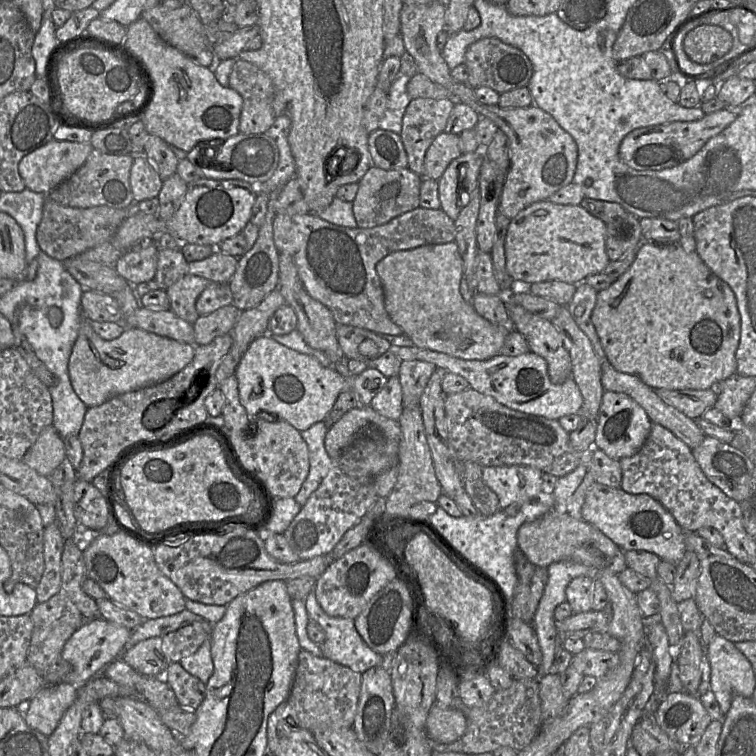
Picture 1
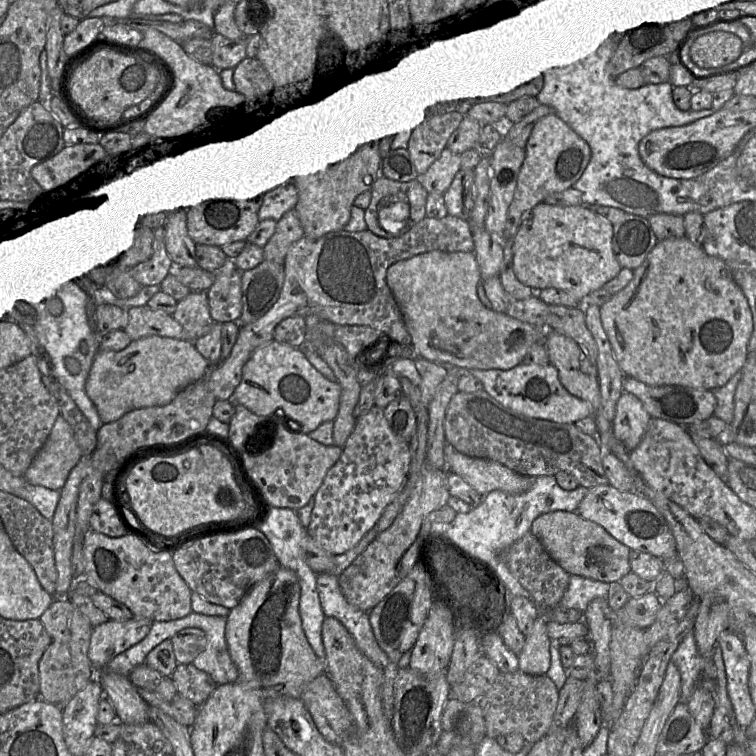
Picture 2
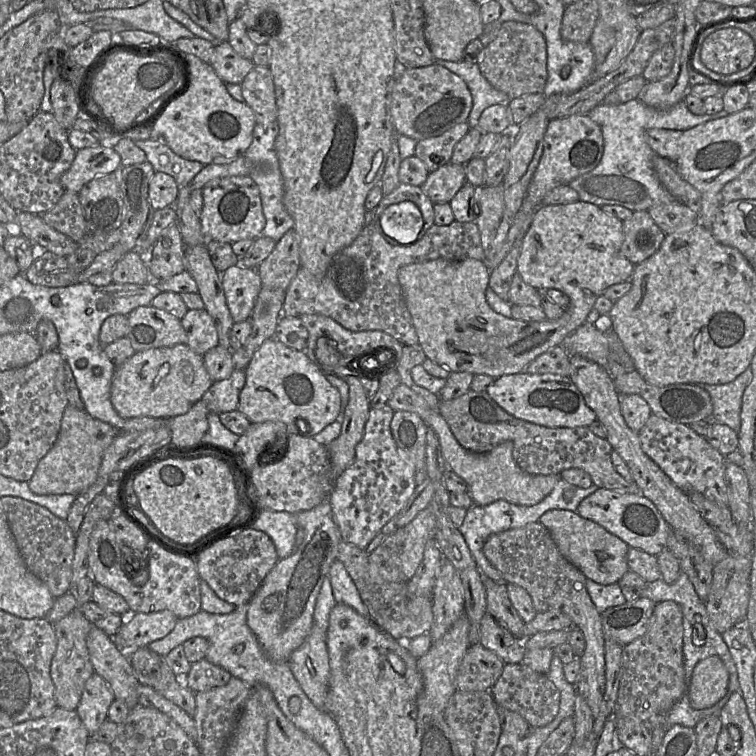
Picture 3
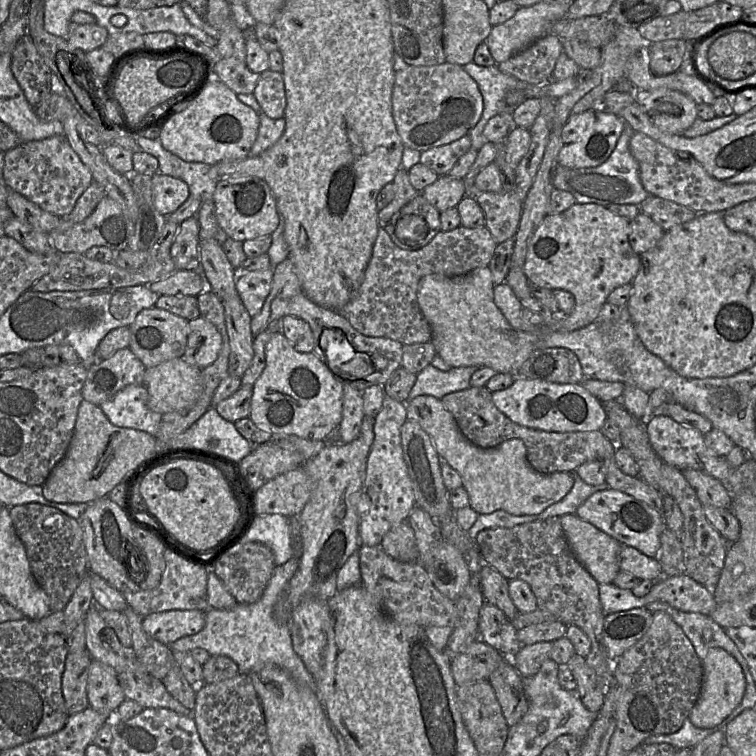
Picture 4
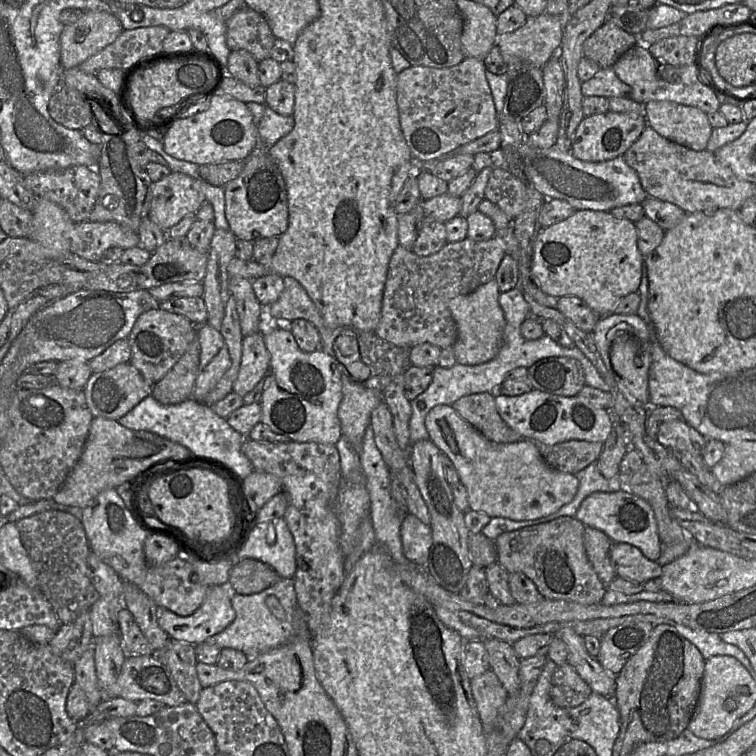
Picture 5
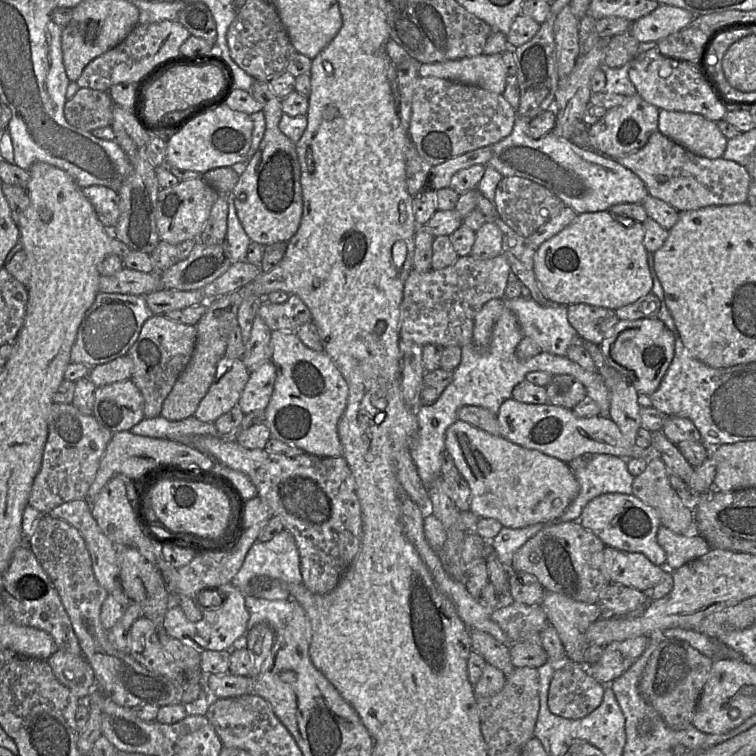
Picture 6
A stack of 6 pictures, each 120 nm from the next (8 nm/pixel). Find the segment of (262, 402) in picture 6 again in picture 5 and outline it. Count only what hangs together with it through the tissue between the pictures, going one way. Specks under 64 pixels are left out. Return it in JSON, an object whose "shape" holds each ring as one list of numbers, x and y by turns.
{"shape":[[262,333,243,337,242,356,233,391,244,397,267,375,270,368,270,355]]}

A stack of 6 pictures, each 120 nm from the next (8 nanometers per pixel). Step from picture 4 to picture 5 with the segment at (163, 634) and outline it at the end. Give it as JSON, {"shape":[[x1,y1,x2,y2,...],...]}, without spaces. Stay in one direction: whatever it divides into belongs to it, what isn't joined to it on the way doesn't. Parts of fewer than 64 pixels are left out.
{"shape":[[229,583,209,587,209,591,200,607,189,616,180,616,163,608,158,608,158,624,173,640,186,641,198,645,209,637,222,632,235,619,236,613,232,606,232,597,236,592]]}

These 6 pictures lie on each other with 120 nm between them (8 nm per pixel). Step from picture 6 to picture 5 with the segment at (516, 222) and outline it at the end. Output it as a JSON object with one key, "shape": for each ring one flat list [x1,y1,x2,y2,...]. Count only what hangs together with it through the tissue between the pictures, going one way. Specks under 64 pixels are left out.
{"shape":[[501,167,492,169,485,198,496,204,511,220,523,212,527,201,526,185]]}

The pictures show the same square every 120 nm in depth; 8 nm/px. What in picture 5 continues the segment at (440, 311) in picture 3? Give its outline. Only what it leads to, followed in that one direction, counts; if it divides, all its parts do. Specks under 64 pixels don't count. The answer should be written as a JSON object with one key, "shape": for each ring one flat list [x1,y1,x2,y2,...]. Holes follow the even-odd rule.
{"shape":[[576,210,566,220,544,228,533,247,531,271,543,292,556,298,576,296,598,315,613,313,624,296,637,292,641,284,644,257,637,246,637,229,629,219,613,216,608,211],[496,279,479,286,473,292,457,296,449,302,449,309,456,322,458,335,452,346,456,362,463,365,486,363,497,356,504,342,506,320,499,305]]}

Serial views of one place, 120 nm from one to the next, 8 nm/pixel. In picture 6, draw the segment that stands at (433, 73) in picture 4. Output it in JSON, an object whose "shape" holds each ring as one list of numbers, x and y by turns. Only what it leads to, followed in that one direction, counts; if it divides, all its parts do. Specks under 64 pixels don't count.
{"shape":[[419,77,407,130,419,155,432,166,467,152,493,146,513,131,518,114,500,94,448,79]]}

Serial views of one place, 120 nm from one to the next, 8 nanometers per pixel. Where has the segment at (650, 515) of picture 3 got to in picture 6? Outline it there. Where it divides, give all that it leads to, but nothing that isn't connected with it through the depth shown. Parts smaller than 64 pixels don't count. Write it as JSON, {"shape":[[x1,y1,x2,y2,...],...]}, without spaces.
{"shape":[[605,493,589,501,579,518,580,524,596,534,606,546,644,554,655,565,665,567,666,553,657,542,661,525,657,510,633,494]]}

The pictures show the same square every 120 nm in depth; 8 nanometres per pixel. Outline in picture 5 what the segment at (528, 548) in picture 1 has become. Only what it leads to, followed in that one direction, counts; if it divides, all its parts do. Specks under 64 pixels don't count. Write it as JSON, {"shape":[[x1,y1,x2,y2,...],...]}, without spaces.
{"shape":[[585,527,584,547,587,557,599,579,608,585,615,577,616,572,610,558,610,550,614,542,602,531]]}

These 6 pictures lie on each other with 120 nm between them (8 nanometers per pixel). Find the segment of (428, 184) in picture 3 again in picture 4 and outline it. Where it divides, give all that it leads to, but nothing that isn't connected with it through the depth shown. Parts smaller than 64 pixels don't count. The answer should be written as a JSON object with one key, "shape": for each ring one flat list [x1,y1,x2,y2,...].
{"shape":[[448,174,441,175,434,183,428,185,422,194,434,207,443,212,457,207,466,195,465,182]]}

